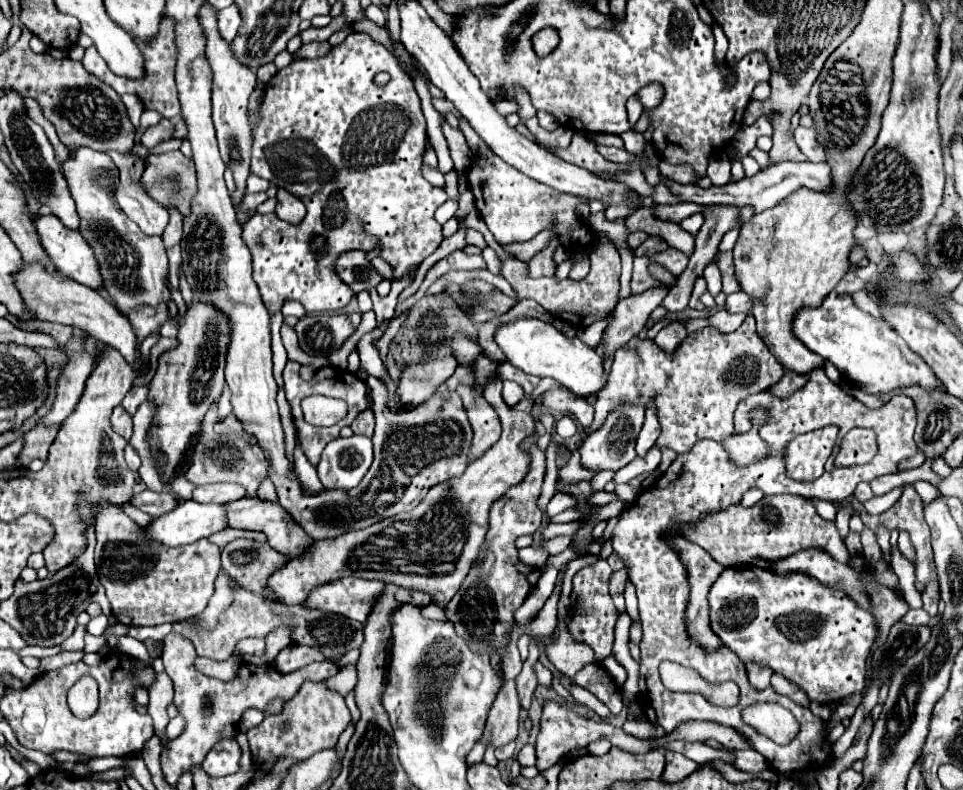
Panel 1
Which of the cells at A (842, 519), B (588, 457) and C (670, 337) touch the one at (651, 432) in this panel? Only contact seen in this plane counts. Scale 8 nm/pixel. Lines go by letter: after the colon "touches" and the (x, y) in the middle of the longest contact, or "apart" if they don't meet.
A: apart
B: touches (639, 432)
C: apart

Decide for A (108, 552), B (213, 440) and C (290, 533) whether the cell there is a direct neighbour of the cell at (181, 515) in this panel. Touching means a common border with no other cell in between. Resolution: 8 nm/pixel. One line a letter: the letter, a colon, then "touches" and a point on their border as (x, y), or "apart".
A: touches (171, 546)
B: apart
C: touches (227, 515)

